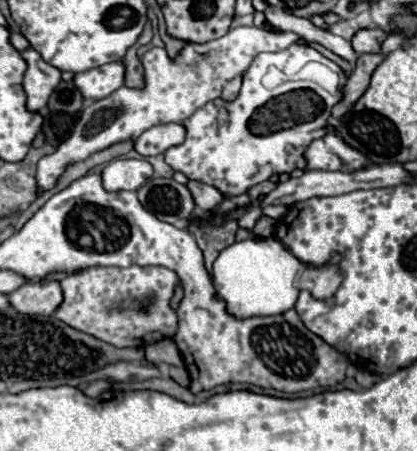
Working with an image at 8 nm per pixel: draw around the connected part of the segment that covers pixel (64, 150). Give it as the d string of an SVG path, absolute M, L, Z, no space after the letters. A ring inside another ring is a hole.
M236 27L230 29L224 37L196 45L184 45L182 53L176 55L174 61L168 59L164 49L150 49L144 57L144 71L146 71L146 87L144 89L130 89L122 87L112 95L94 101L84 109L84 129L74 131L54 153L44 155L36 167L36 195L52 189L68 165L84 161L96 151L102 151L118 141L136 139L142 131L152 125L164 123L180 123L190 117L196 109L206 105L208 101L220 97L222 87L234 79L236 75L244 73L252 59L264 51L280 51L286 49L290 43L296 43L292 33L270 33L258 27Z

